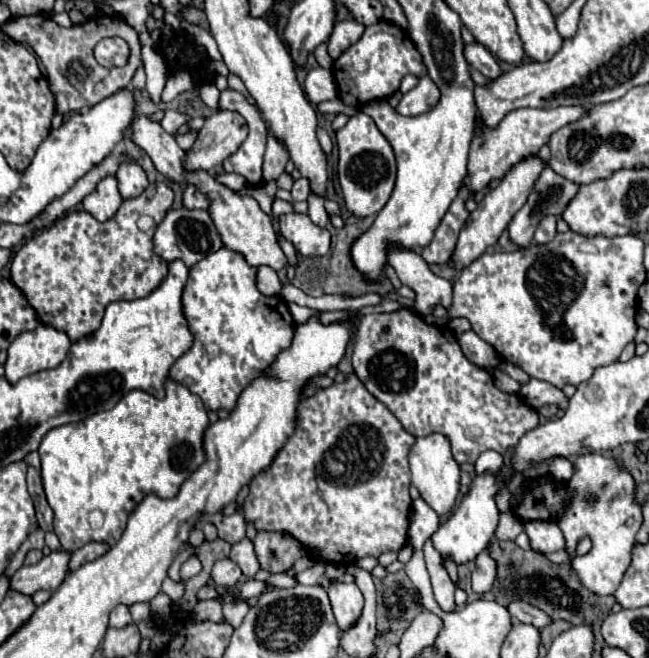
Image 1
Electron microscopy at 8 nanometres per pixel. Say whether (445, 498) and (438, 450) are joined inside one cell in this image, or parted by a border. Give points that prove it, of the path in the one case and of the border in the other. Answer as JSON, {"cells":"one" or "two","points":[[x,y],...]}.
{"cells":"one","points":[[439,480]]}

